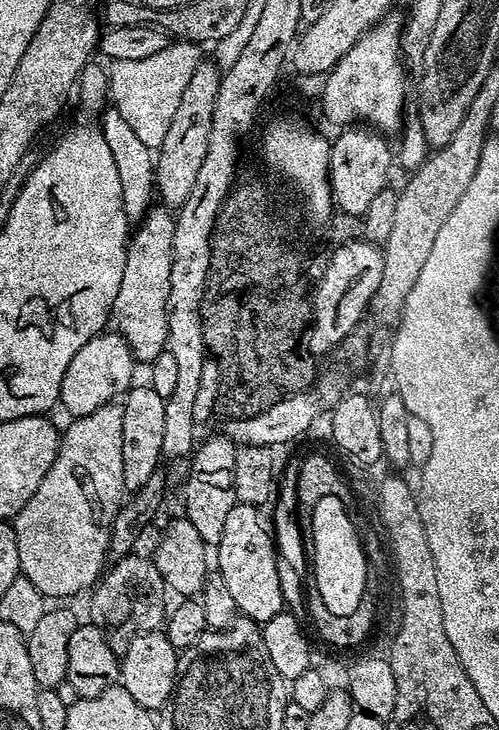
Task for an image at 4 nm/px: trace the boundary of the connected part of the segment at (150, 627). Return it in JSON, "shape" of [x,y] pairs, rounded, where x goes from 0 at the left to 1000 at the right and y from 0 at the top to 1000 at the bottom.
{"shape":[[[259,759],[238,763],[230,768],[232,774],[226,778],[222,774],[202,788],[196,799],[182,807],[180,818],[184,816],[184,823],[176,827],[178,836],[184,837],[182,853],[200,859],[204,868],[212,868],[212,879],[220,879],[220,890],[228,890],[228,896],[242,901],[253,896],[261,879],[269,879],[269,874],[277,874],[289,866],[315,864],[333,849],[333,832],[329,833],[333,807],[325,786],[317,786],[311,771],[299,763],[295,767],[289,762],[273,760]]]}

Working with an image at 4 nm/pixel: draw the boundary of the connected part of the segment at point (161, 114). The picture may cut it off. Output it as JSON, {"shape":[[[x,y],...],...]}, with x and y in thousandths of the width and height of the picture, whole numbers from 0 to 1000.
{"shape":[[[341,58],[331,68],[301,74],[295,79],[218,84],[212,97],[222,141],[297,203],[317,205],[333,189],[375,114],[405,85],[401,71],[403,64],[395,60]]]}

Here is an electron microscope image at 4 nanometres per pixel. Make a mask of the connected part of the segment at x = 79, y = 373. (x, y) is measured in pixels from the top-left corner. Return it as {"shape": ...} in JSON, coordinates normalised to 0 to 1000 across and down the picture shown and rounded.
{"shape":[[[230,452],[202,455],[200,459],[180,463],[180,468],[172,468],[172,474],[164,474],[156,485],[148,485],[140,501],[132,501],[118,558],[128,558],[144,573],[188,567],[188,562],[226,552],[234,544],[267,530],[265,514],[271,512],[273,504],[277,505],[275,495],[265,492],[265,481],[246,460]]]}

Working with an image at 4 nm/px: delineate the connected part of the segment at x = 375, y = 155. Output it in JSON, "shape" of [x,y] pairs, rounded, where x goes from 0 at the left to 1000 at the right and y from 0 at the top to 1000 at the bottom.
{"shape":[[[697,173],[675,192],[667,190],[657,211],[657,249],[665,253],[665,277],[675,286],[681,285],[697,299],[727,297],[729,289],[741,282],[741,275],[756,268],[758,260],[780,256],[778,240],[790,230],[790,208],[778,204],[778,197],[760,179],[737,173]]]}

